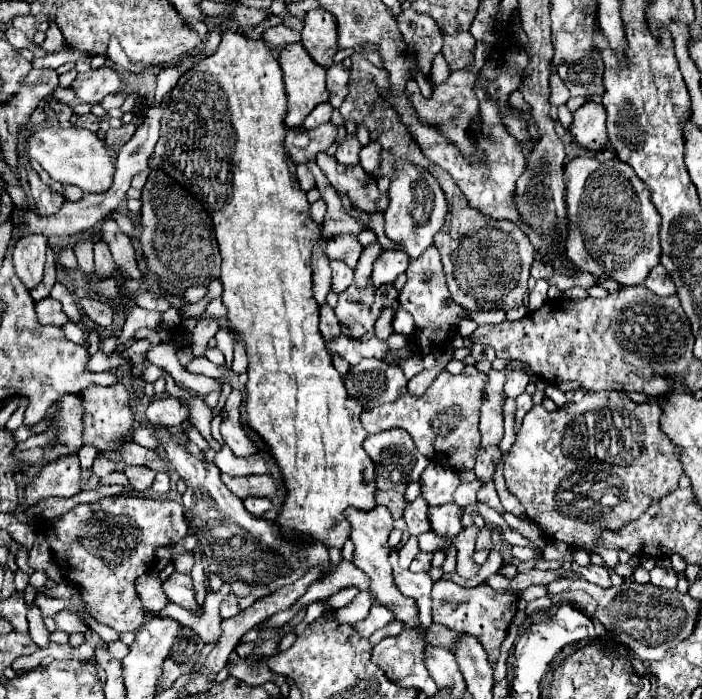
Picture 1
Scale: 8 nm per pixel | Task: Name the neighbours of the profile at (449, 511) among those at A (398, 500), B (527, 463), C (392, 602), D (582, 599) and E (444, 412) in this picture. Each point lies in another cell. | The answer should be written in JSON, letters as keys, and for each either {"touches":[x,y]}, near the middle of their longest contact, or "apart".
{"A":"apart","B":"apart","C":"apart","D":"apart","E":"apart"}

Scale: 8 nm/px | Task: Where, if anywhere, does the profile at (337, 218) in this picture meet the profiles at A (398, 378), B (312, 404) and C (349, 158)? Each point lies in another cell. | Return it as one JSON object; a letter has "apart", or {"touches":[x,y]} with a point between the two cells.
{"A":"apart","B":{"touches":[320,231]},"C":"apart"}

